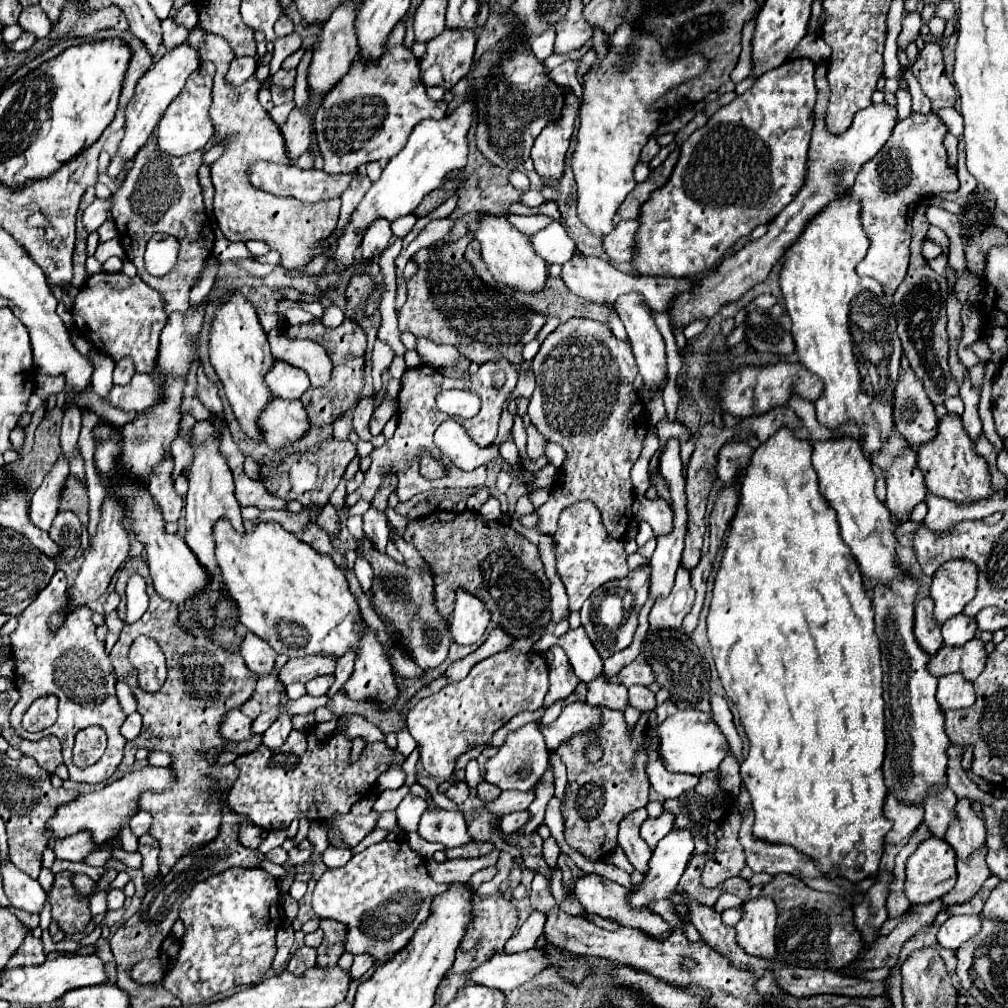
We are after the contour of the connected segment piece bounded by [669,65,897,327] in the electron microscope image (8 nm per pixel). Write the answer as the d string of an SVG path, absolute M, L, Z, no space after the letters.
M817 65L815 85L817 85L815 129L813 129L813 137L811 137L807 179L805 179L803 189L769 223L769 229L767 229L767 233L761 239L749 241L735 255L725 257L725 261L721 263L721 267L715 269L715 273L709 273L709 275L701 277L701 281L705 281L705 285L701 285L701 293L697 293L697 297L693 297L693 301L685 301L685 297L681 297L681 301L677 301L677 305L673 305L673 309L669 311L669 317L677 325L683 325L685 327L693 319L705 319L705 317L711 319L719 311L721 305L731 303L731 301L737 301L753 285L761 283L769 275L769 271L773 269L773 265L783 259L785 251L799 239L801 231L805 231L807 223L815 217L815 213L821 213L829 205L829 201L833 203L837 197L845 195L853 187L855 177L861 171L861 167L875 153L879 153L879 149L891 137L891 131L895 127L895 119L897 119L897 111L895 111L895 107L889 107L887 103L869 105L869 109L861 109L857 113L857 117L853 119L853 125L845 133L841 133L841 135L829 133L829 129L825 125L825 111L827 111L829 93L831 93L829 81L827 81L827 67Z

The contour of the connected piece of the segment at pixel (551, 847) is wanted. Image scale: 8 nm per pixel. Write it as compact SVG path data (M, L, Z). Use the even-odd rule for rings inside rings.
M553 837L548 838L543 843L543 857L552 871L556 870L557 859L560 854L560 848Z

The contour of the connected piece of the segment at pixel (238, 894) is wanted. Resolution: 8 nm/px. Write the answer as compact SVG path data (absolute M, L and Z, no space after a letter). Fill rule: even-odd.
M231 867L225 873L199 881L179 909L179 917L185 923L185 935L181 937L177 959L163 977L161 985L175 997L179 997L183 1005L199 1005L201 1001L207 1001L217 993L223 993L233 987L257 985L263 979L263 975L271 969L273 957L277 953L275 935L279 925L283 923L279 915L279 899L281 899L279 881L257 867L253 869Z

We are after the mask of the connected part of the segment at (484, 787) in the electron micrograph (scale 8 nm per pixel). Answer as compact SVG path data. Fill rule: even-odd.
M481 781L477 785L477 795L481 797L481 801L493 801L499 797L499 793L501 793L501 789L497 789L497 785L491 785L487 781Z

